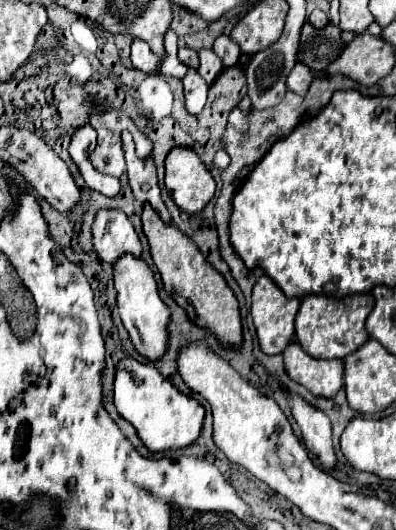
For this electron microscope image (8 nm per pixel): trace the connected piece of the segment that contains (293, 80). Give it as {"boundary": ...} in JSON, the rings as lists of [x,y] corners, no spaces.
{"boundary":[[[297,63],[293,67],[293,71],[289,73],[289,77],[287,77],[287,87],[297,95],[305,95],[311,81],[313,81],[313,71],[307,65]]]}

